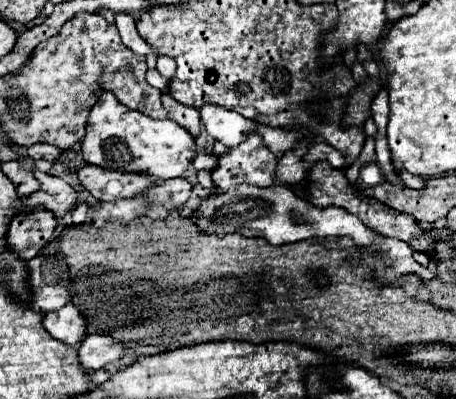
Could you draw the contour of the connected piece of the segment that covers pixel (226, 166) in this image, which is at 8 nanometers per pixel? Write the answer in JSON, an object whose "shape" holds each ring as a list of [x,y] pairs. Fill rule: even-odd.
{"shape":[[[251,135],[251,139],[245,139],[243,145],[233,147],[219,159],[213,169],[213,183],[219,189],[239,187],[243,183],[271,187],[279,183],[279,179],[275,179],[275,167],[277,157],[265,147],[259,135]]]}

